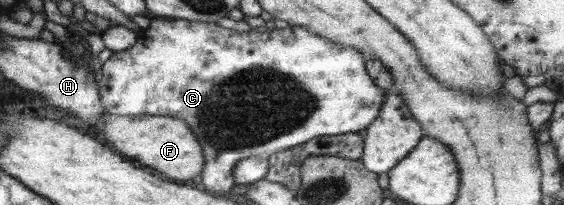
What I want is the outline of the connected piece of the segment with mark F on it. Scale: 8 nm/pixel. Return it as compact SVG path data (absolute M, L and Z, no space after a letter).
M104 112L100 127L95 132L117 152L123 153L124 157L151 167L158 173L164 173L172 181L186 182L202 175L207 161L199 138L188 123L180 118L157 115L121 116Z

